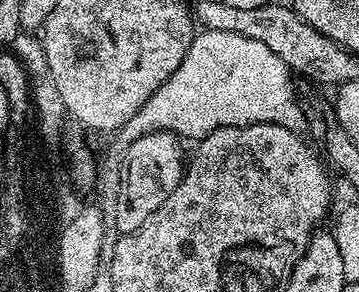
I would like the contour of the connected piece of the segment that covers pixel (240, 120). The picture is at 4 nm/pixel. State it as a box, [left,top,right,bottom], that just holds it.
[118,29,299,148]

